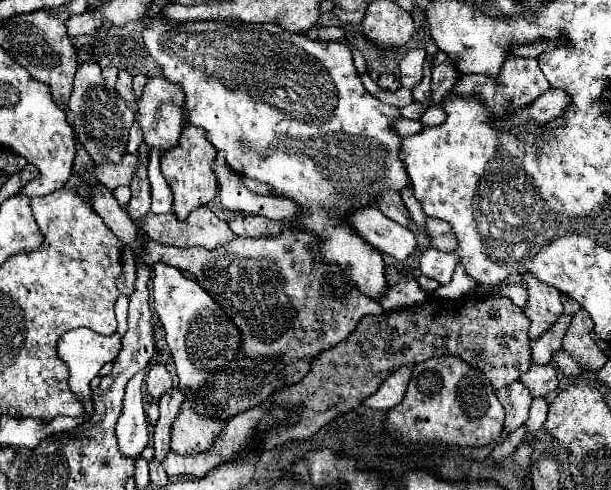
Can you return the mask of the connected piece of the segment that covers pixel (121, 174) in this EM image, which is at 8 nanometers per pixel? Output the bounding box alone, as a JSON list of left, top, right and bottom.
[94,153,138,189]

